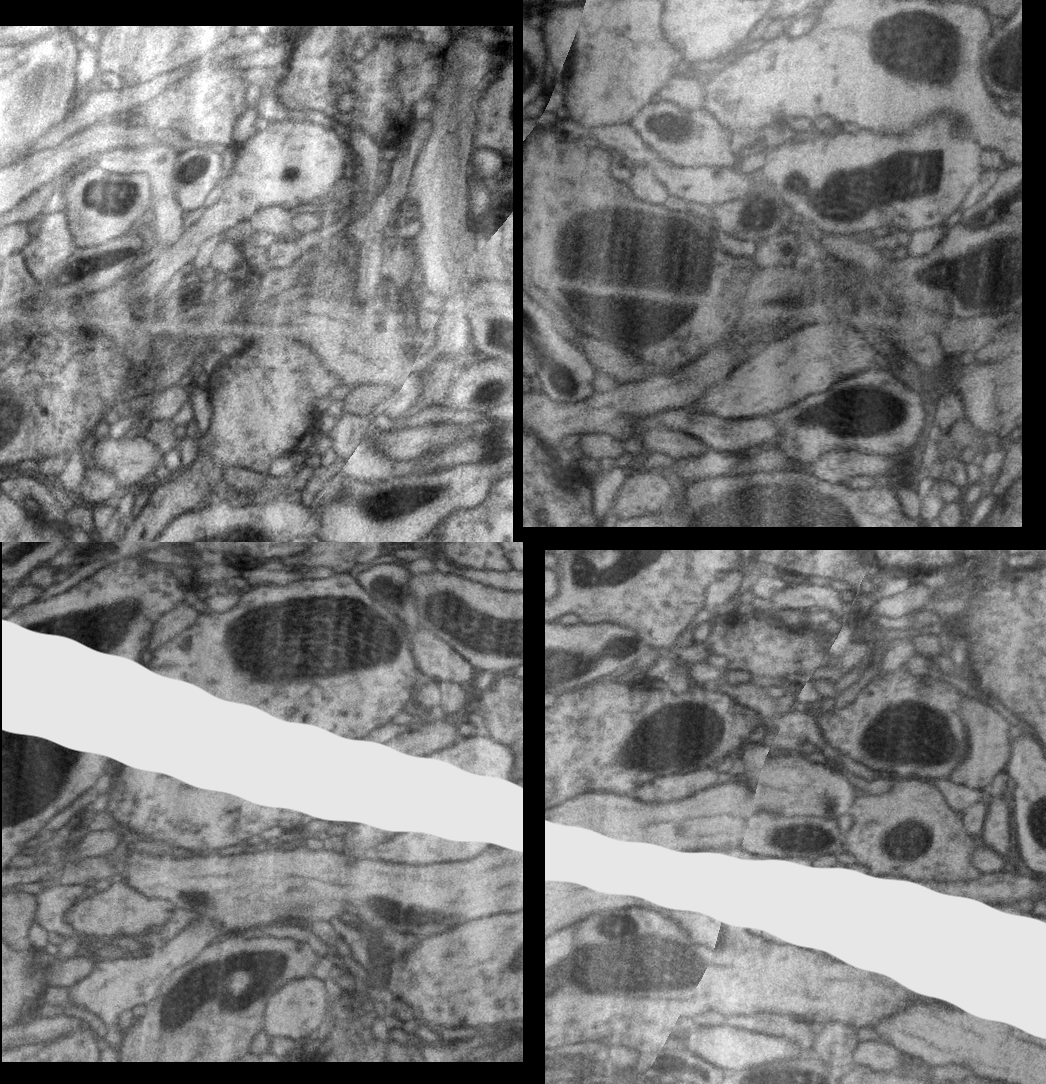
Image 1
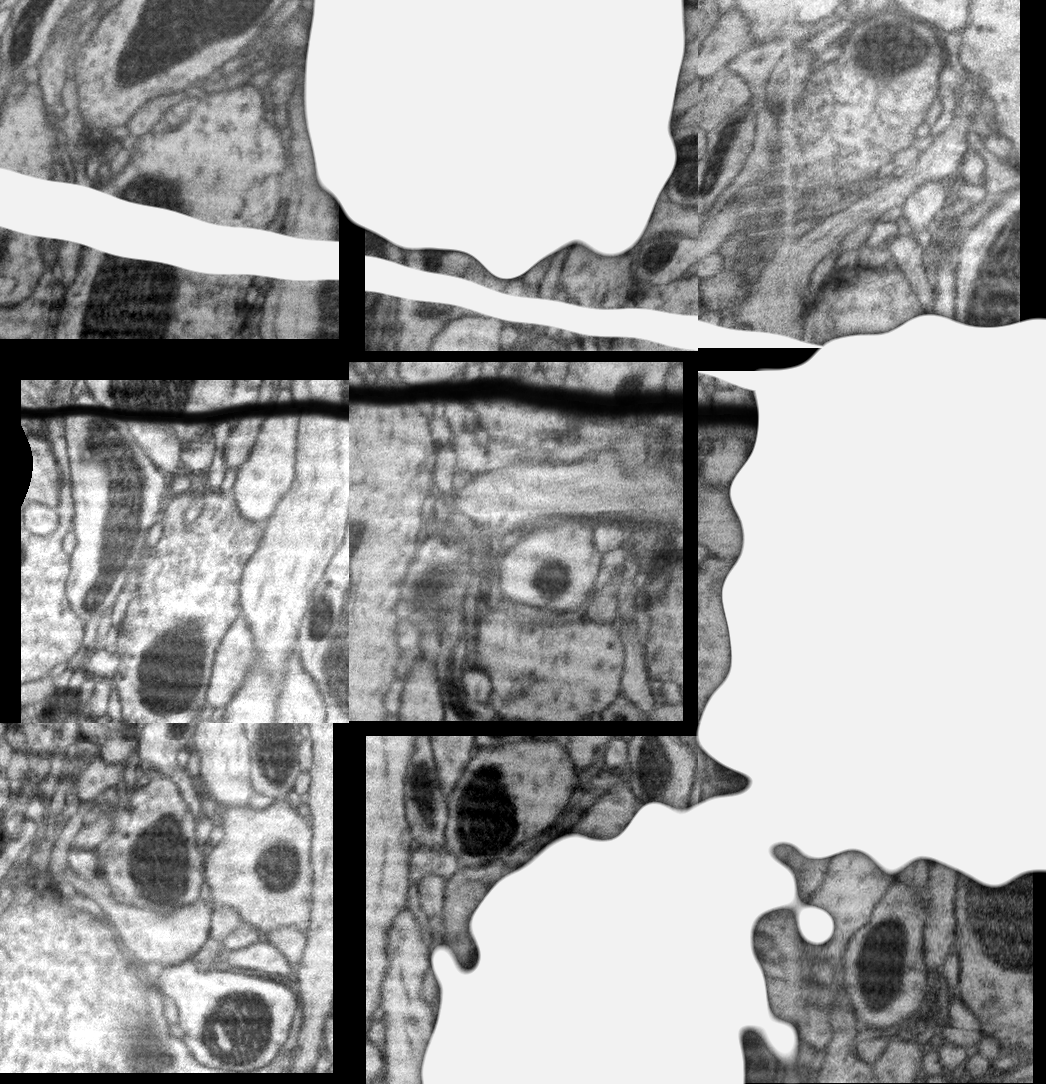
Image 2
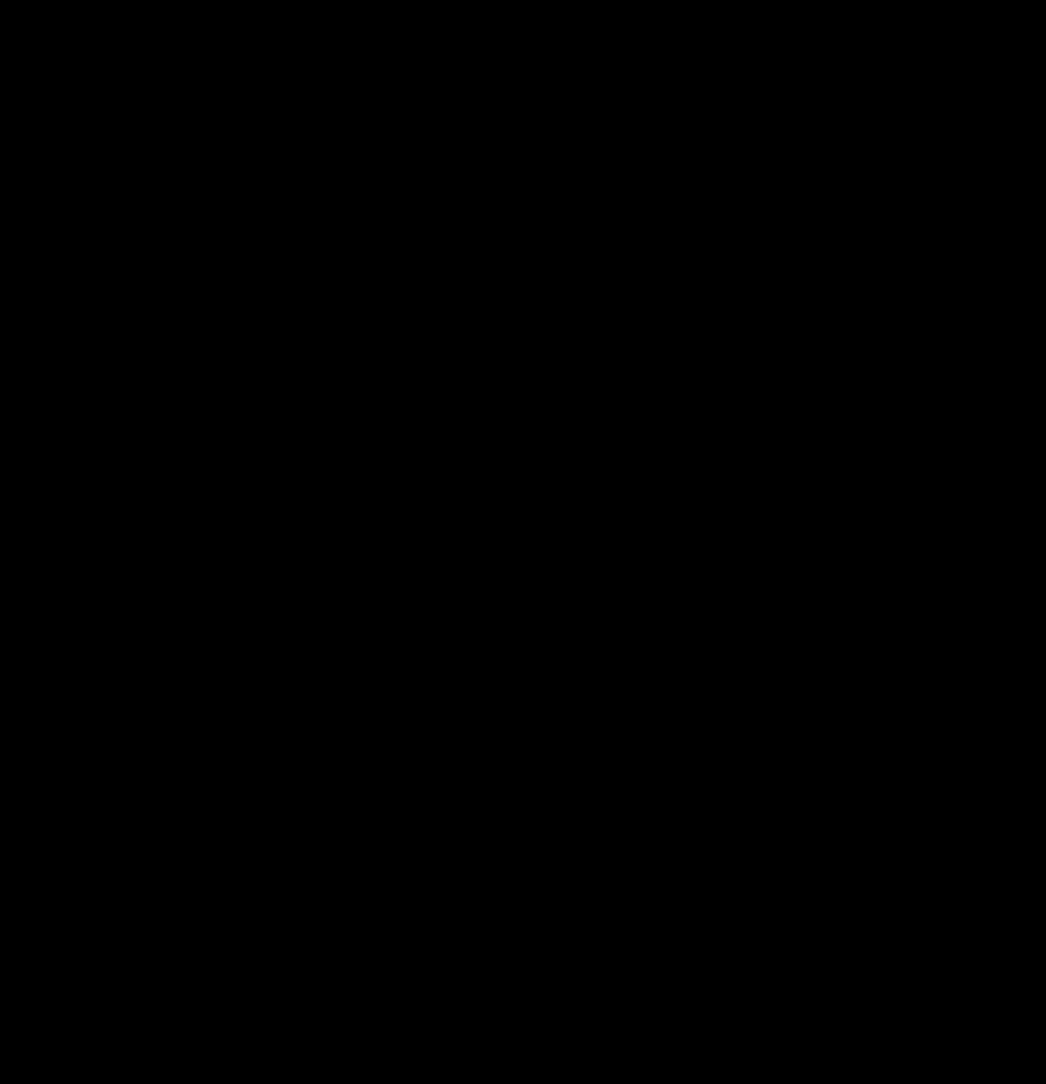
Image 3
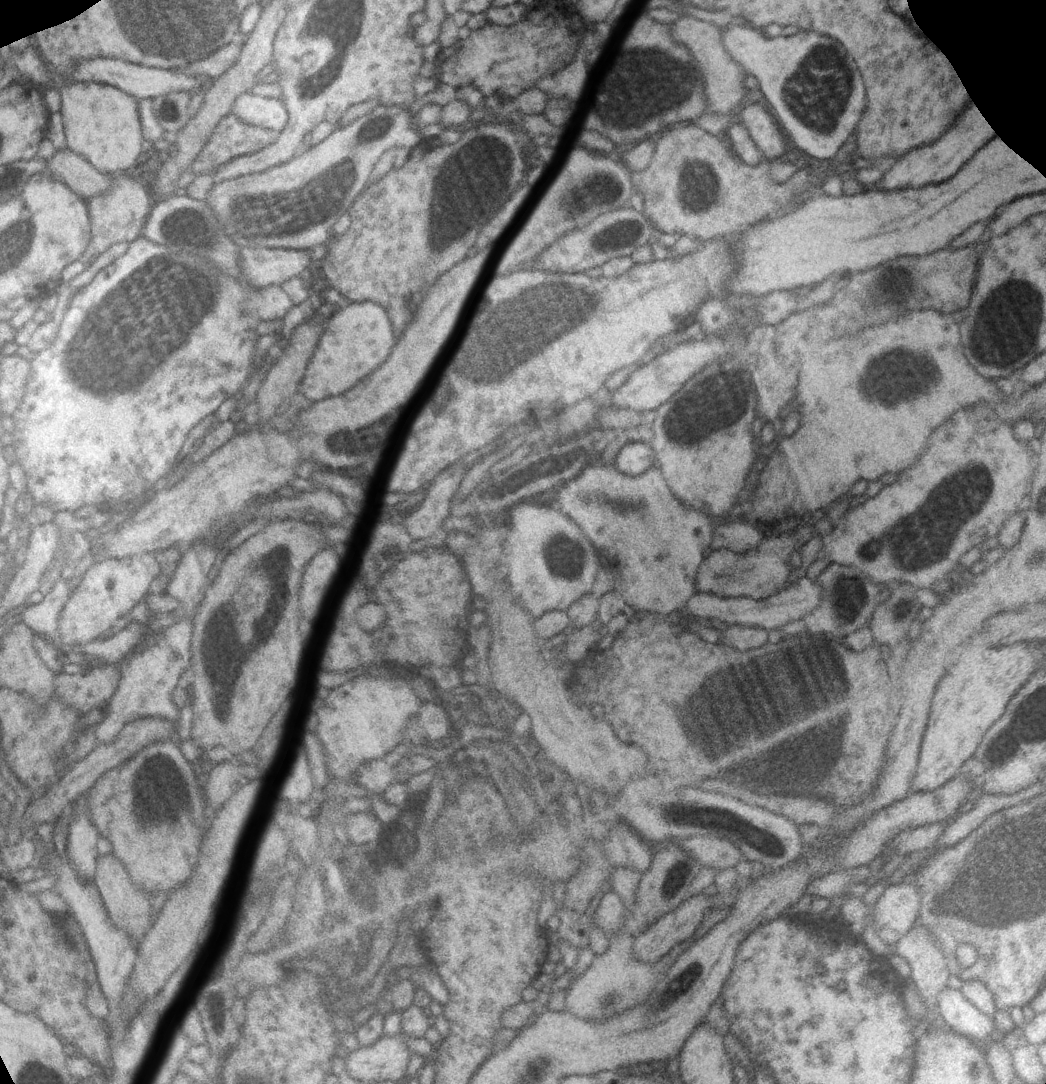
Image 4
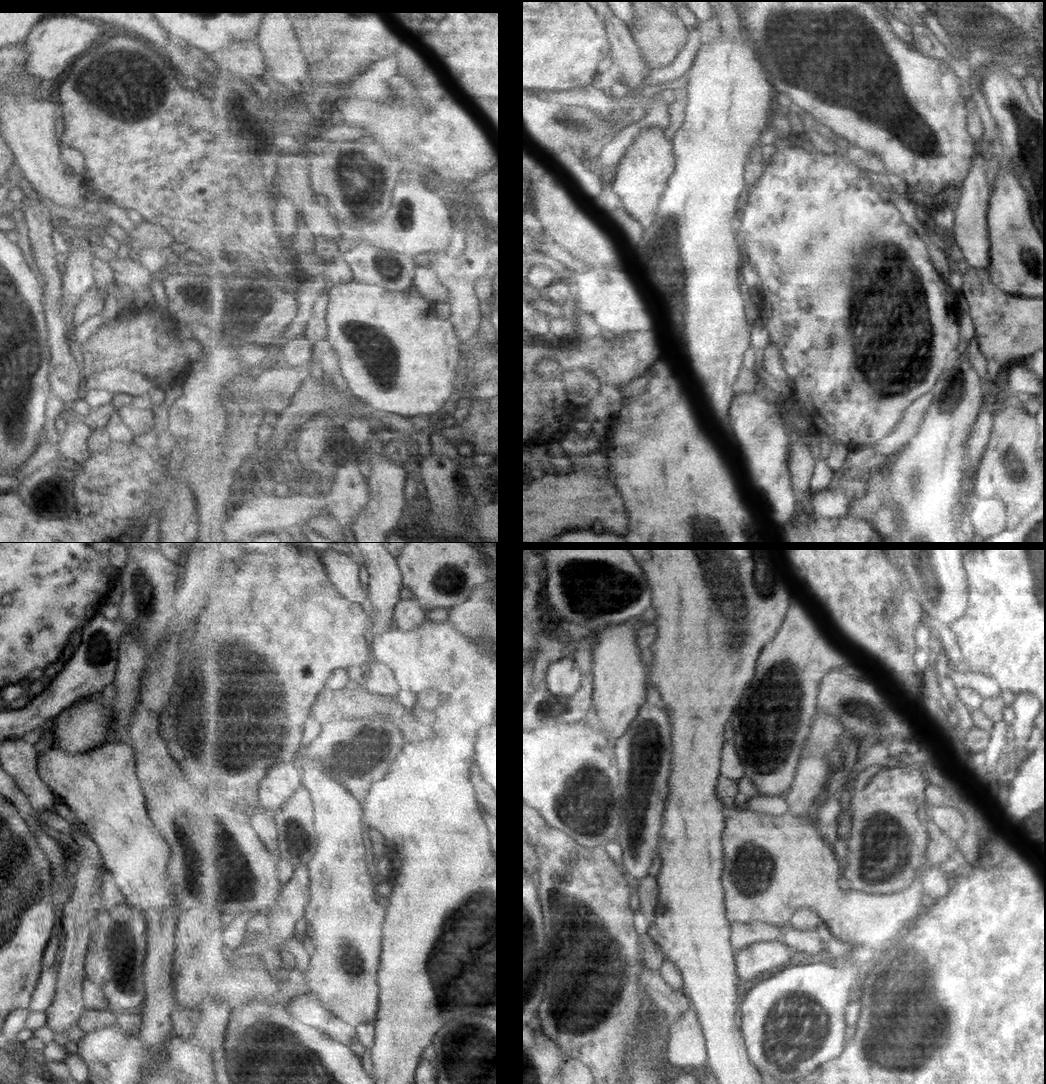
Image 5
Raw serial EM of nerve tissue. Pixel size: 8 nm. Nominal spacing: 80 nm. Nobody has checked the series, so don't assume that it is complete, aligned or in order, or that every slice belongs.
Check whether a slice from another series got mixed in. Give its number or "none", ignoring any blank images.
none

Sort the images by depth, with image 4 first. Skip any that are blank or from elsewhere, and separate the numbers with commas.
4, 1, 2, 5

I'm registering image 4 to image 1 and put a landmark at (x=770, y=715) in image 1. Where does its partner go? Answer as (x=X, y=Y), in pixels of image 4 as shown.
(x=546, y=113)

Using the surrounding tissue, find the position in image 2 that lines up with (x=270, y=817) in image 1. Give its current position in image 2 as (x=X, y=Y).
(x=234, y=295)

